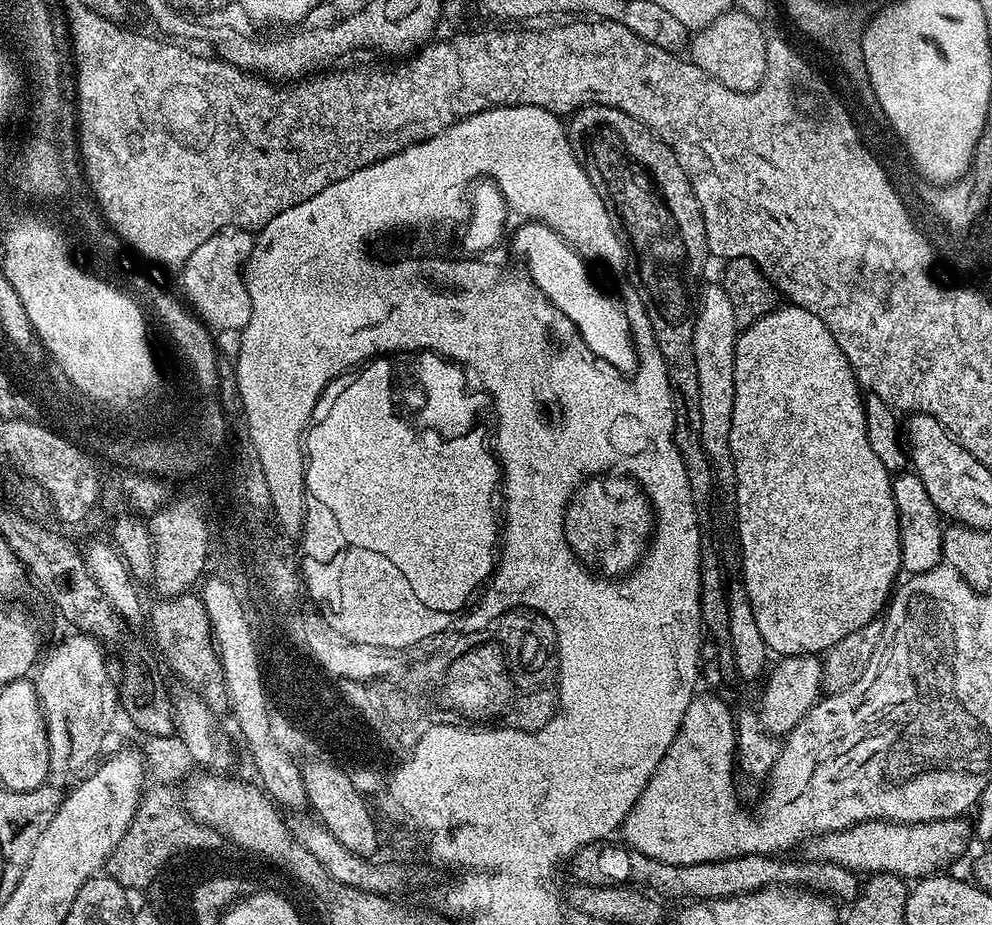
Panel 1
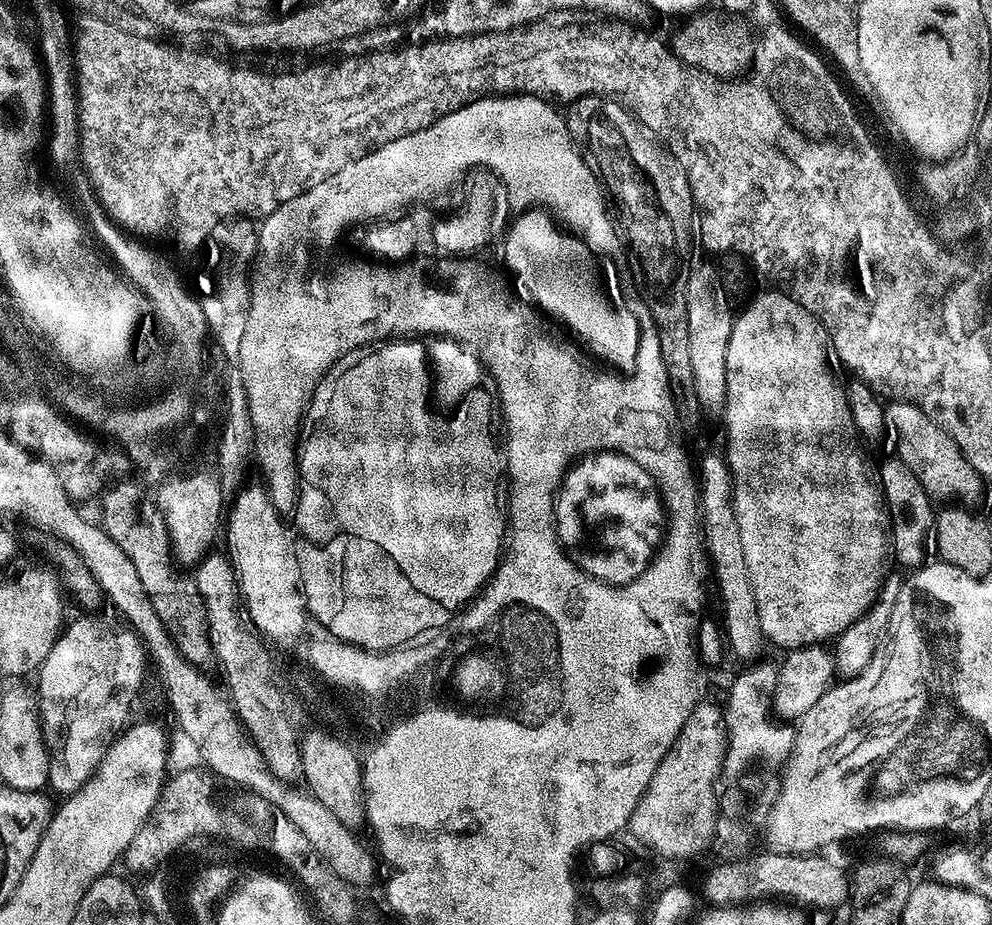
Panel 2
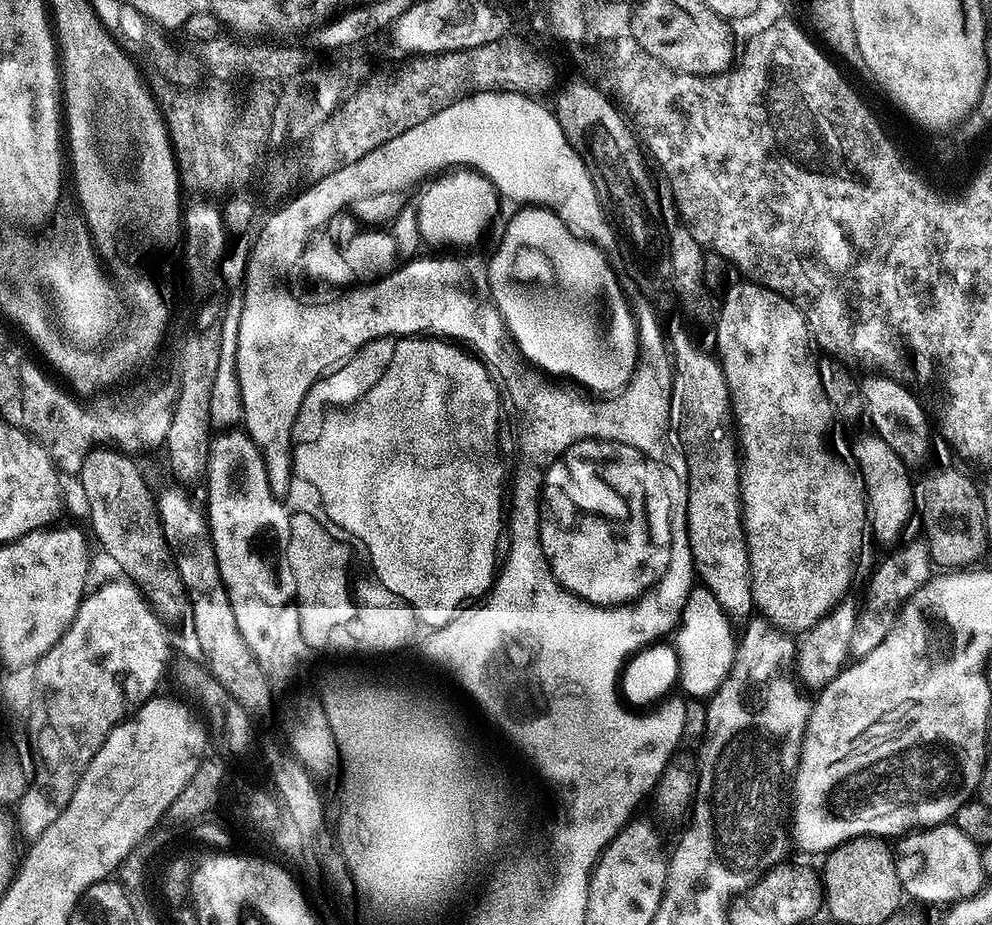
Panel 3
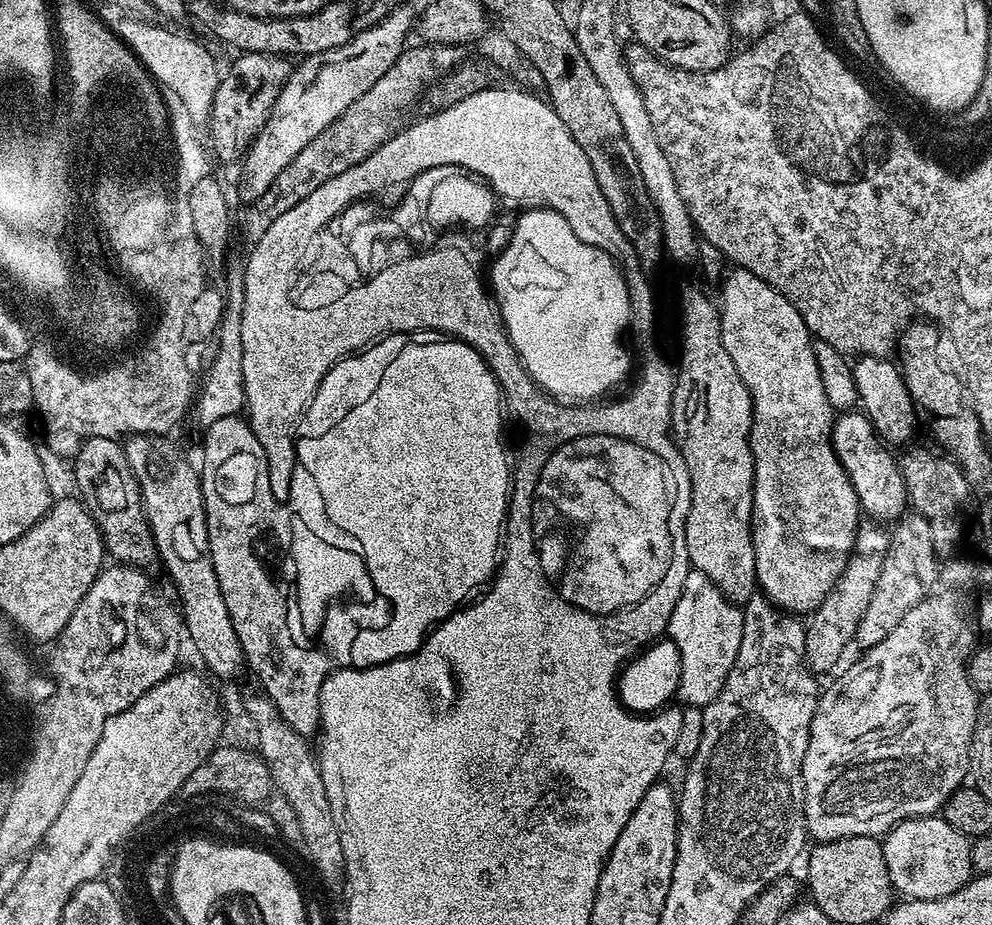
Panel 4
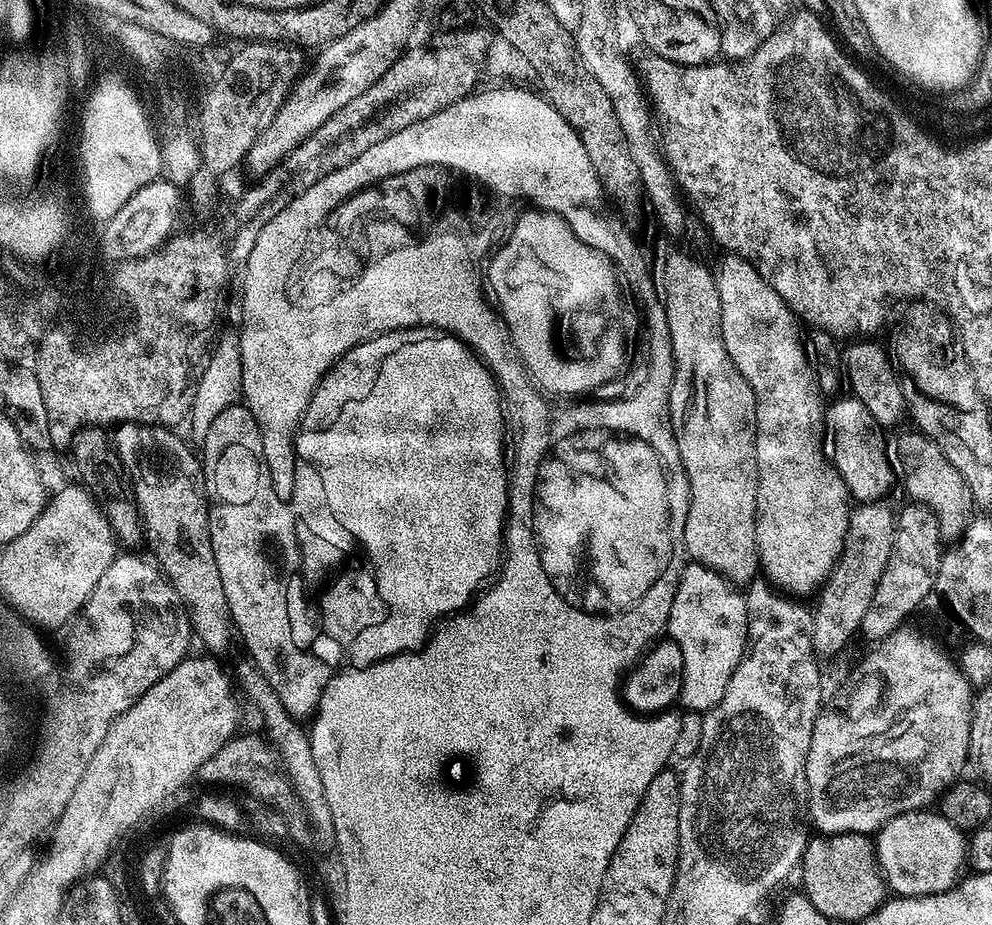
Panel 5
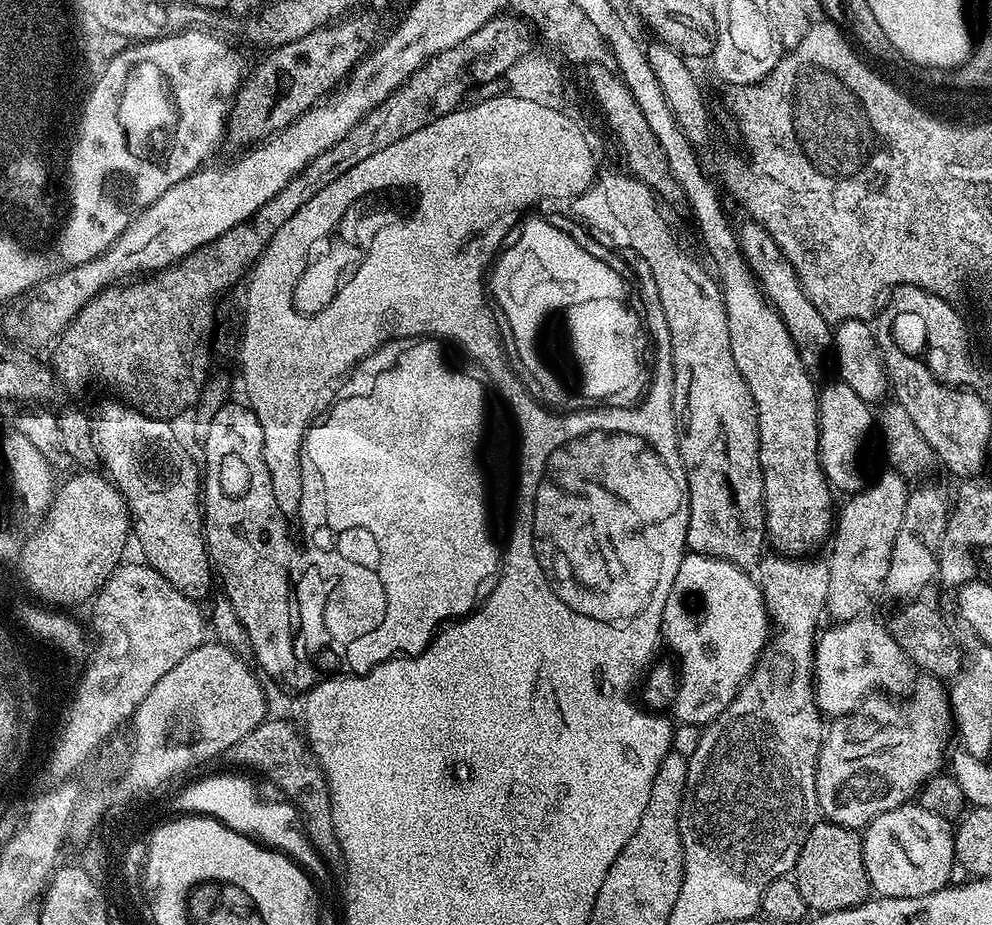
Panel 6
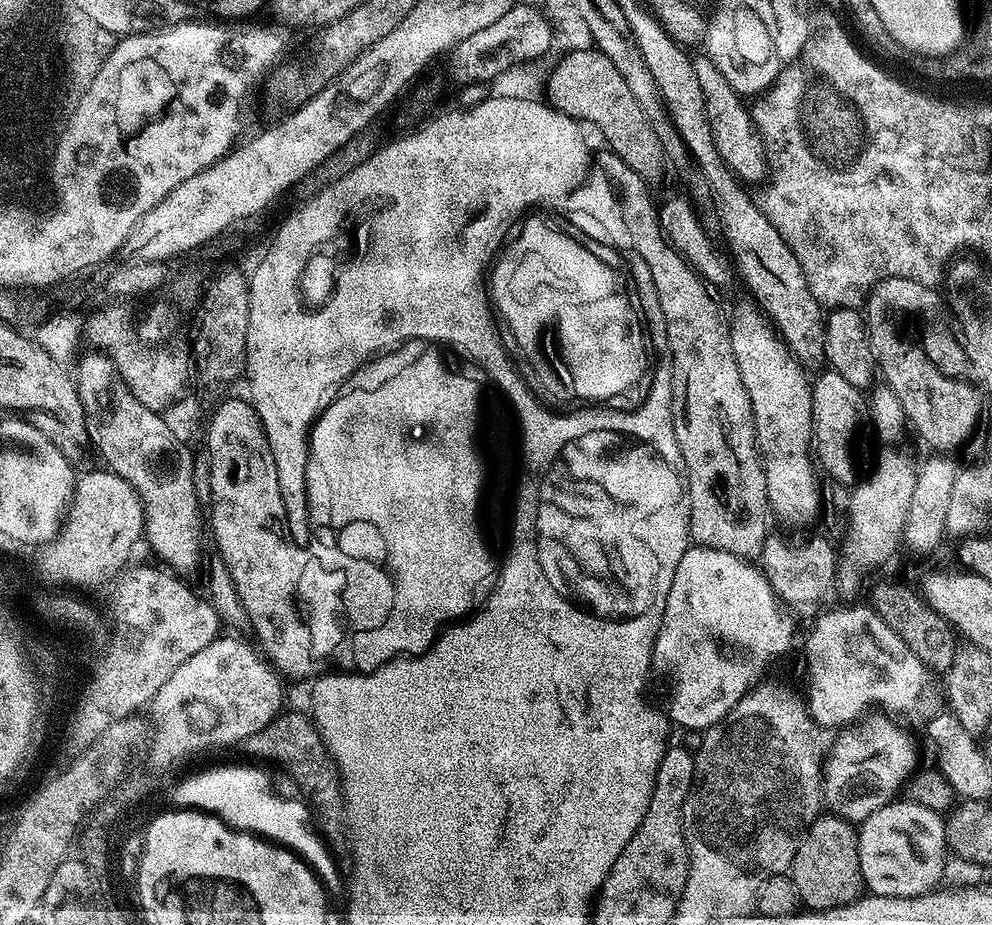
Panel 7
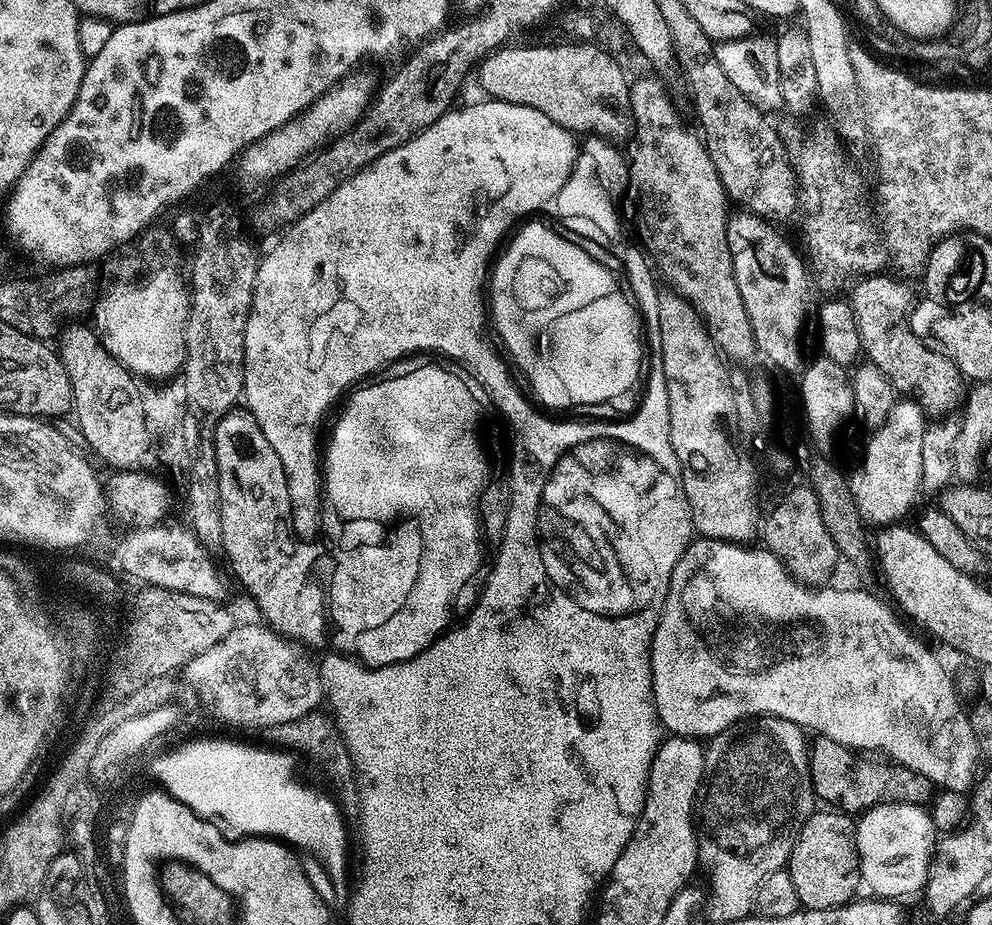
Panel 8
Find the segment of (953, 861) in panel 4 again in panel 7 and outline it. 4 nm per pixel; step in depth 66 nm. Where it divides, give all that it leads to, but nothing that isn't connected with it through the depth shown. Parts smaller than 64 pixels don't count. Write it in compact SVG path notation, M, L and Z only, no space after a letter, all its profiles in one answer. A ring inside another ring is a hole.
M893 802L874 810L859 825L858 858L863 887L873 896L907 896L908 864L932 880L944 864L946 841L941 817L917 804Z

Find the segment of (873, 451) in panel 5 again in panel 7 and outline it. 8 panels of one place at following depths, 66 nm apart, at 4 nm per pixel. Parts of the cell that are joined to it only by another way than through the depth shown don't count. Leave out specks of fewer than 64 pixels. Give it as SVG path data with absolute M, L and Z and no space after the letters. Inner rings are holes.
M824 370L817 376L820 377L811 381L814 456L819 467L828 471L829 481L852 486L858 480L856 468L852 465L852 435L856 432L860 412L862 416L862 392L861 389L850 386L850 382L846 382L846 378L842 378L842 374L837 372Z

